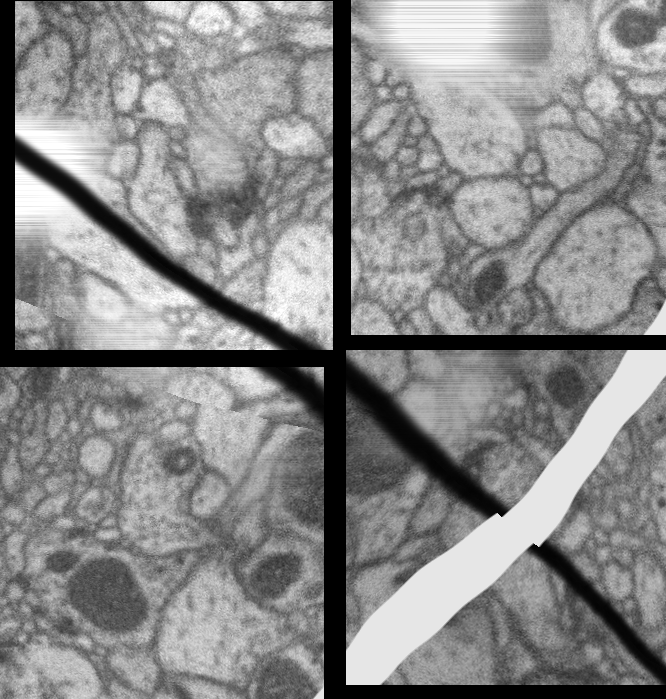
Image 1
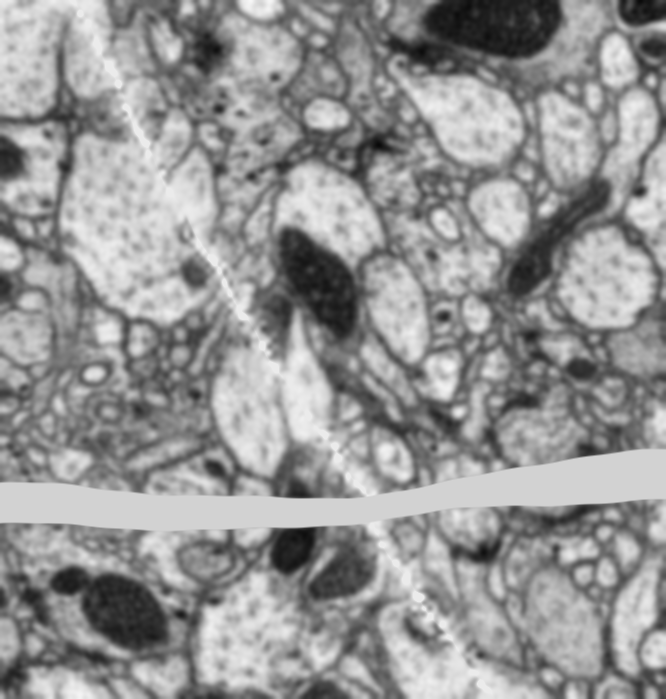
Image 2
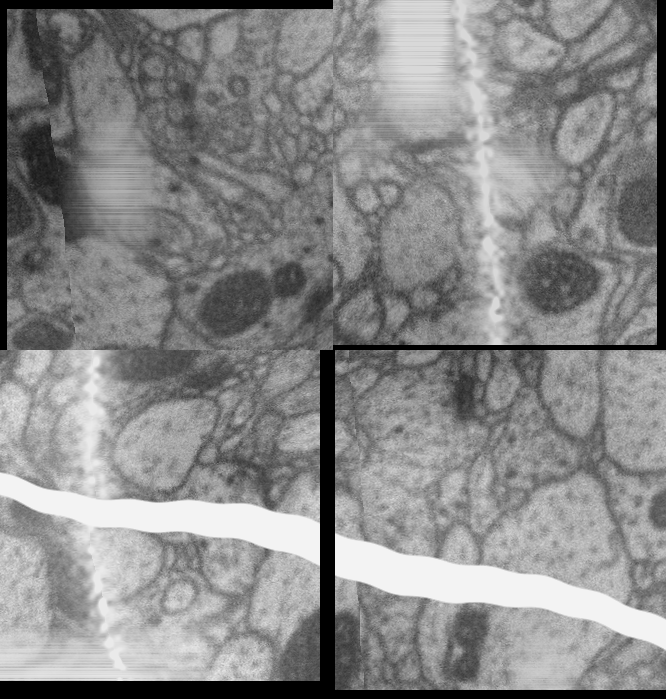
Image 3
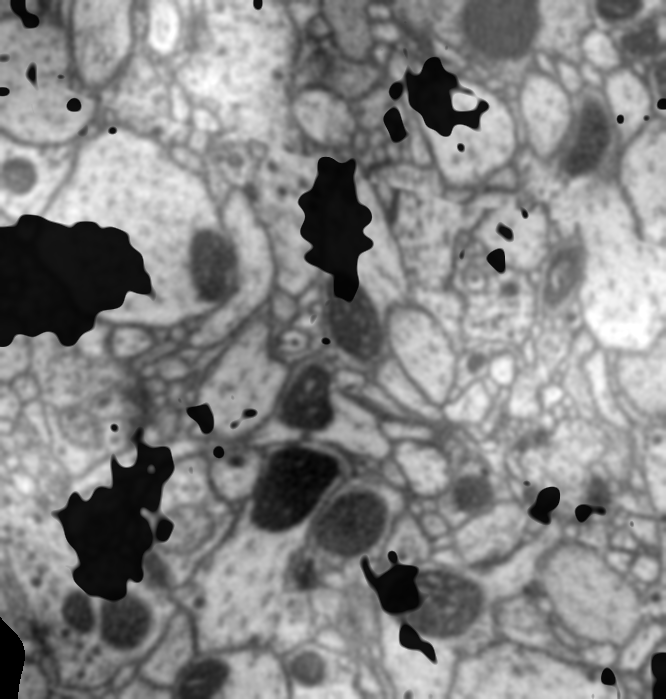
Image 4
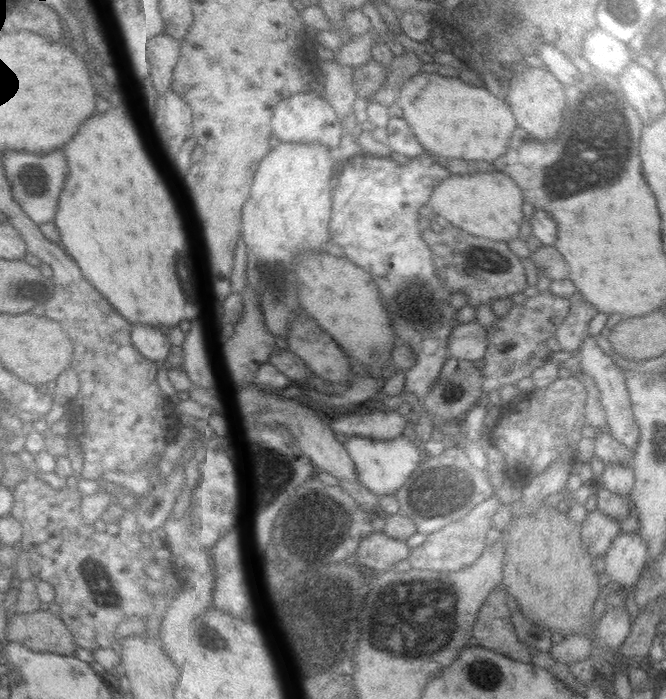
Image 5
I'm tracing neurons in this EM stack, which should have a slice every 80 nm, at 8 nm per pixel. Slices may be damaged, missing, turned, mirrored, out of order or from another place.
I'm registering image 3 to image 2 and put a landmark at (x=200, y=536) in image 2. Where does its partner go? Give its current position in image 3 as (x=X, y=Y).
(x=166, y=209)

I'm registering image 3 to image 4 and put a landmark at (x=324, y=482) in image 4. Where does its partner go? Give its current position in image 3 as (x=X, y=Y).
(x=19, y=153)

